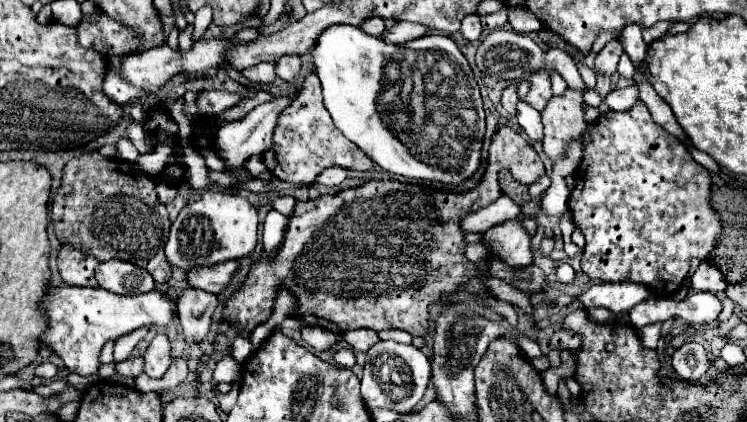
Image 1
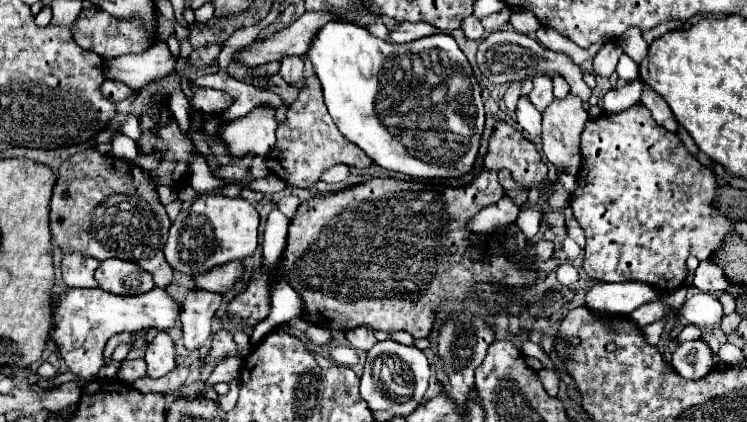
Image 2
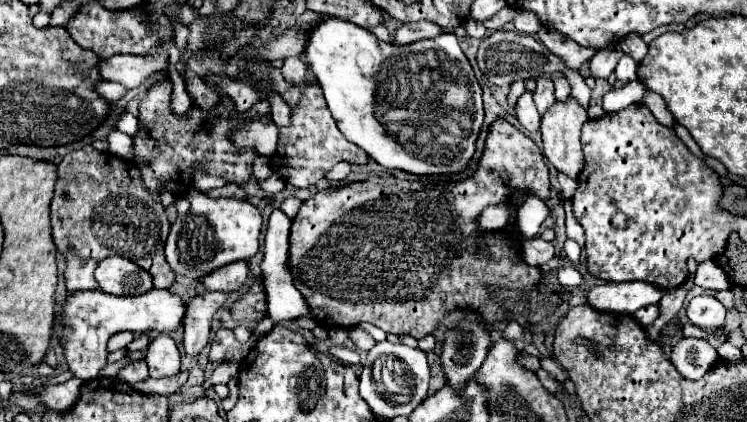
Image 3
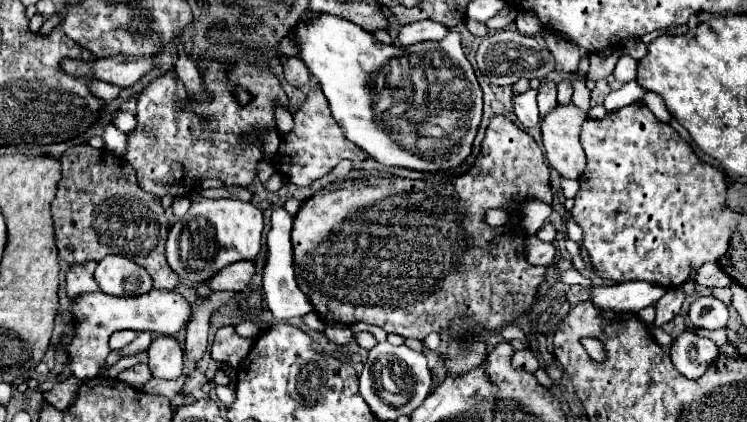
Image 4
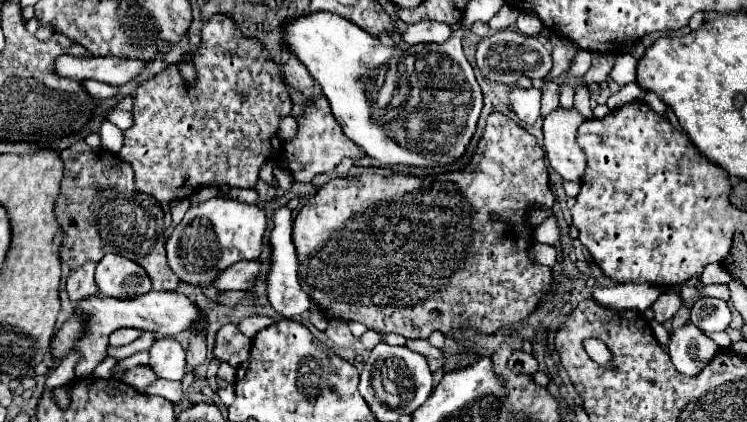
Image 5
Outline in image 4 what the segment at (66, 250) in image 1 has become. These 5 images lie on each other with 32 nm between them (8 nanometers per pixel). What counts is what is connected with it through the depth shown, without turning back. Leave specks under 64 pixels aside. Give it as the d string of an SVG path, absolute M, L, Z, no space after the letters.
M84 262L84 264L70 264L66 272L66 290L68 296L74 298L82 292L96 292L98 284L94 280L94 268L96 262Z

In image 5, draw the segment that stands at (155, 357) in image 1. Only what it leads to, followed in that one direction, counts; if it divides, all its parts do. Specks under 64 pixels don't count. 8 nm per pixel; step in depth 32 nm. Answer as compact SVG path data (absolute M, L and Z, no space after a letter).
M158 338L150 348L150 366L158 378L182 380L186 352L174 338Z

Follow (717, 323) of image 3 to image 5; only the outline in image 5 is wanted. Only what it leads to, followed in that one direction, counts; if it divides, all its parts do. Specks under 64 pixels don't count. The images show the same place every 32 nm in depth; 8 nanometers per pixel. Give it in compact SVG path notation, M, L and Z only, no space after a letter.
M700 298L690 308L690 322L704 332L726 330L730 318L728 304L718 298Z

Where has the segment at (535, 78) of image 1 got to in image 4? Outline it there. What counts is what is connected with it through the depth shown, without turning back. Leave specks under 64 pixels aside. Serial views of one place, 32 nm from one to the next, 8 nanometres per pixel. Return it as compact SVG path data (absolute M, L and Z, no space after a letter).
M540 80L540 88L538 88L538 110L540 110L540 116L546 116L548 110L552 110L558 100L556 100L556 84L554 80Z

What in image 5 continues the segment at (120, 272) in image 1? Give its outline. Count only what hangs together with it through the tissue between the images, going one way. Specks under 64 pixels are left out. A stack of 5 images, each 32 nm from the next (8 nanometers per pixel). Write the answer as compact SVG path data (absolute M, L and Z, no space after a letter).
M108 254L98 262L96 284L110 298L136 298L152 290L144 268L120 254Z

